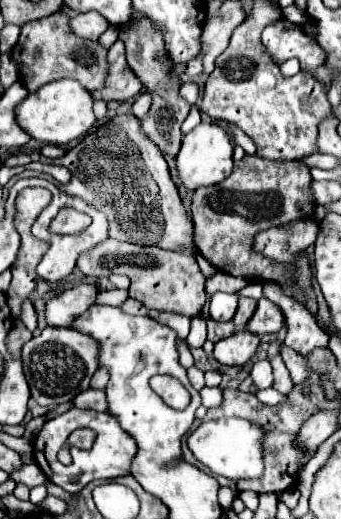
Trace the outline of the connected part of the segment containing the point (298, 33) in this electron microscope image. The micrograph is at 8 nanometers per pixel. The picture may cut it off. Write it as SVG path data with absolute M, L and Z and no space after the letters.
M278 20L264 28L262 44L266 44L266 54L274 60L274 64L298 58L302 72L314 72L324 64L324 50L316 44L316 40L306 36L300 26L294 26L288 20Z

